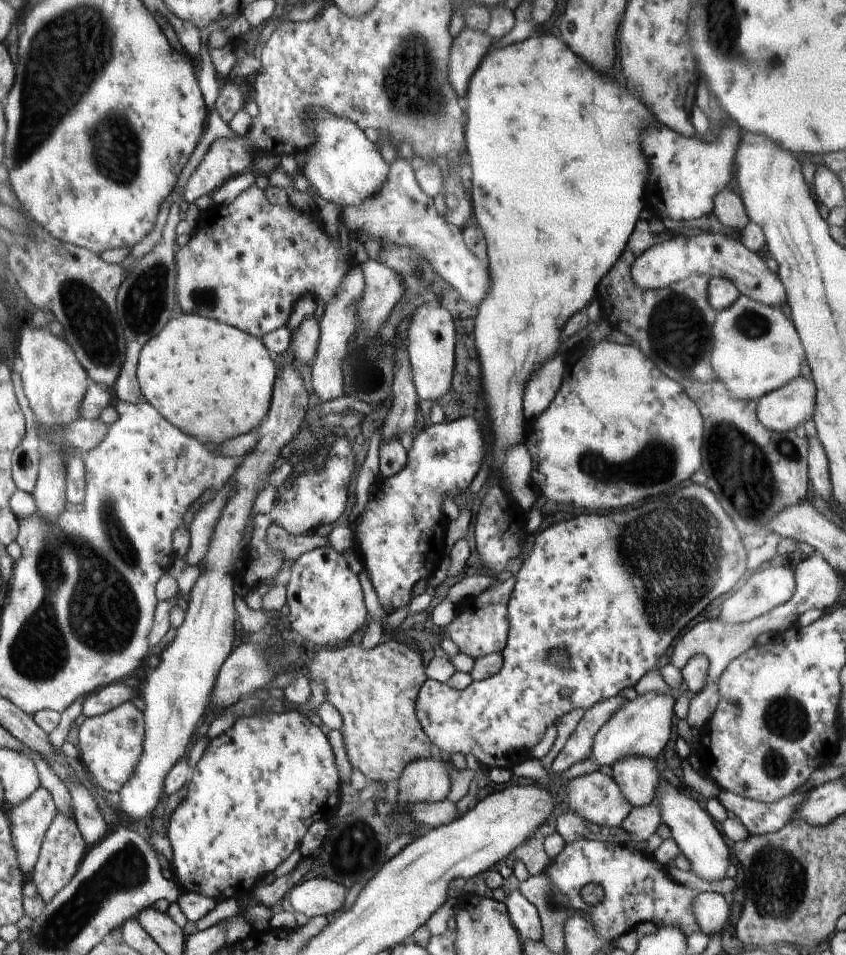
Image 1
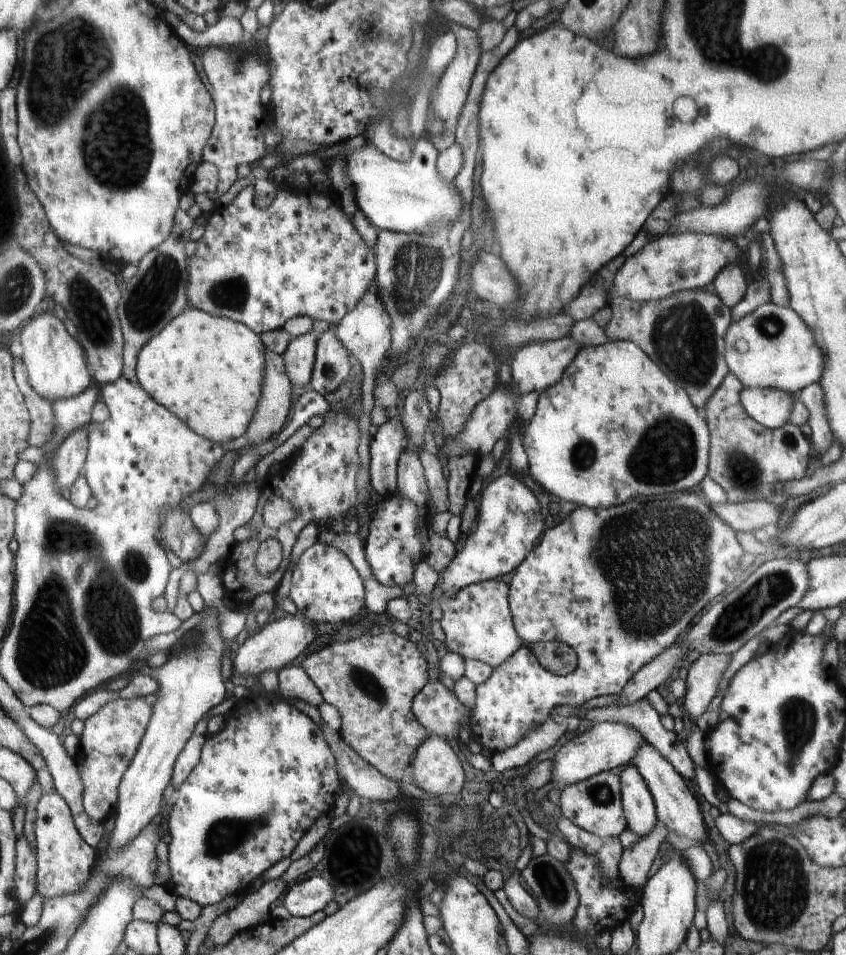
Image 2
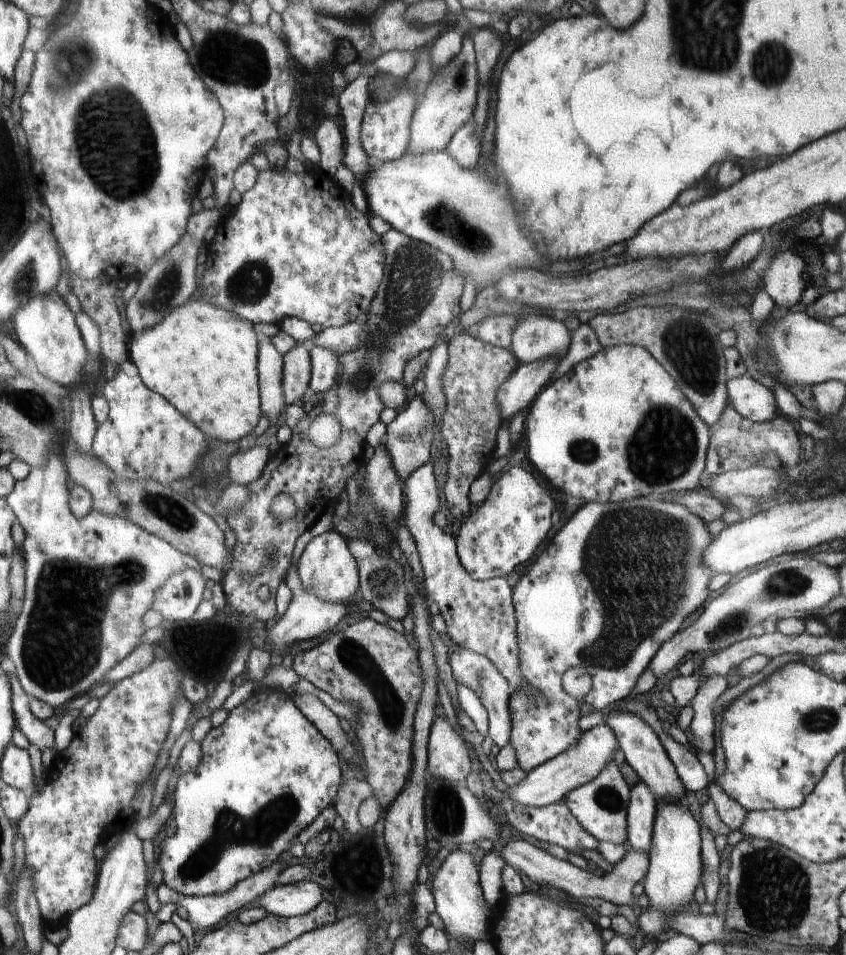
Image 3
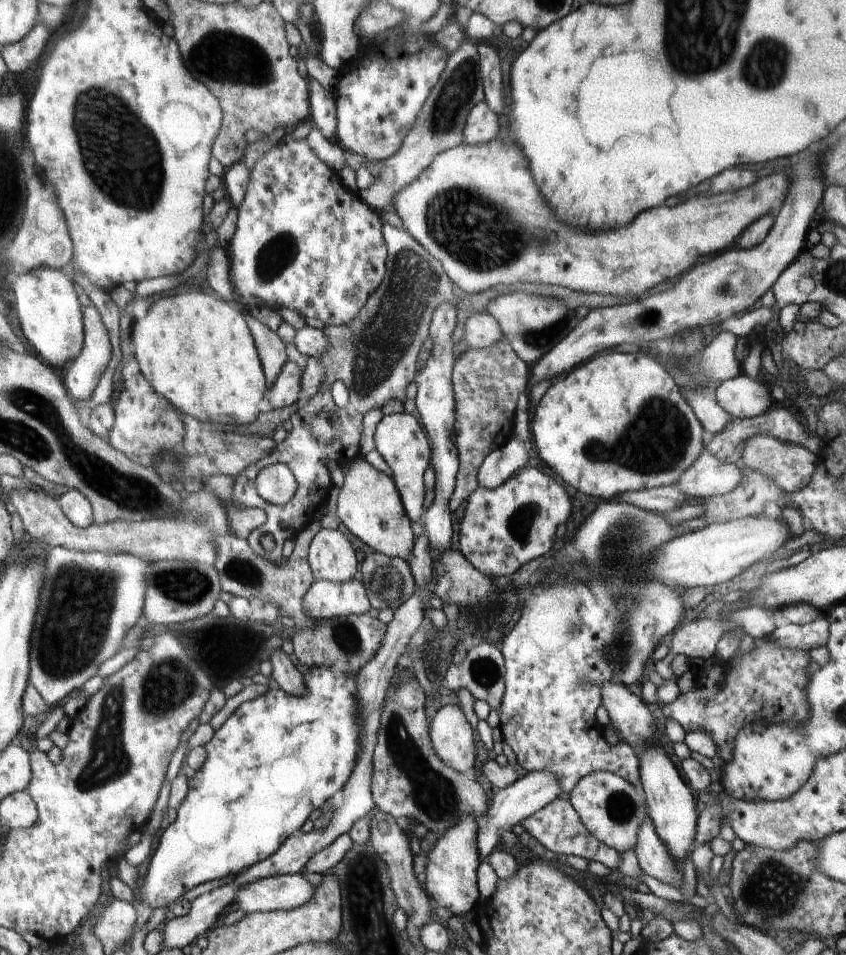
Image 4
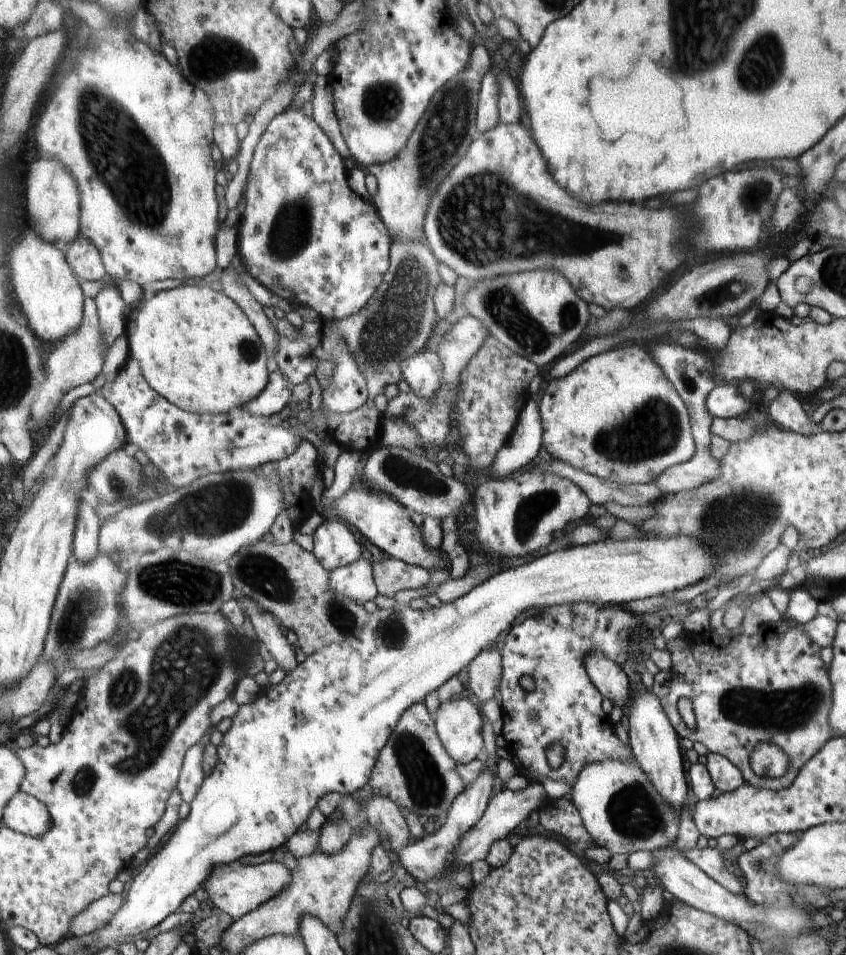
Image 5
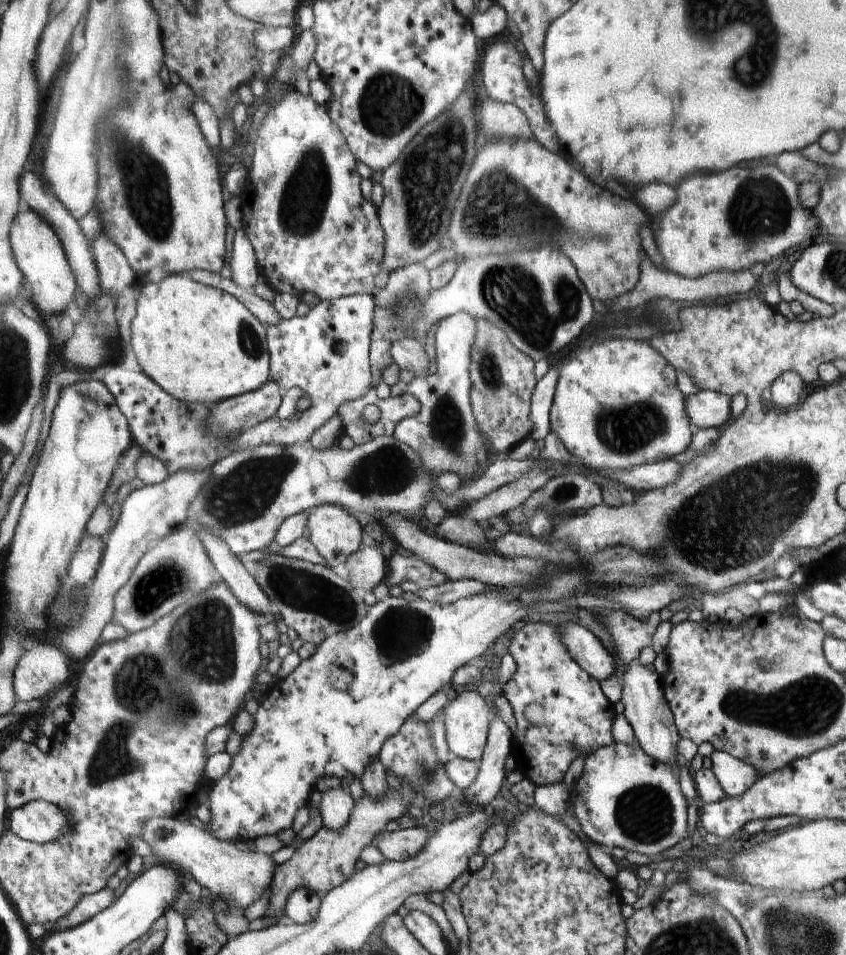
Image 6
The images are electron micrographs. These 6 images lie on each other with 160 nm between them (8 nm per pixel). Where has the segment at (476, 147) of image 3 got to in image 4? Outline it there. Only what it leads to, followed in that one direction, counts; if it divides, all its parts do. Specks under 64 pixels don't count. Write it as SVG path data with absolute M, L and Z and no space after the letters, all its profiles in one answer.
M482 101L471 110L464 130L464 143L483 145L491 143L498 132L497 114Z

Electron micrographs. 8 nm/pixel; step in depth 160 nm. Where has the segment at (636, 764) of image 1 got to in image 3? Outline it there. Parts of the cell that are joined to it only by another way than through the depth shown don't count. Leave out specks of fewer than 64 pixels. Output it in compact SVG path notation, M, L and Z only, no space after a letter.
M630 783L626 842L645 853L650 853L657 806L656 796L645 783Z

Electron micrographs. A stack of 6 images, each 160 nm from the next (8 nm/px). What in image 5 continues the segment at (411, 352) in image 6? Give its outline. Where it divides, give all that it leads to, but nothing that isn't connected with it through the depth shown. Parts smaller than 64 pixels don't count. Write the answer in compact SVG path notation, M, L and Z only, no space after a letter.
M422 350L403 362L403 373L414 394L433 399L441 387L443 366L436 353Z

